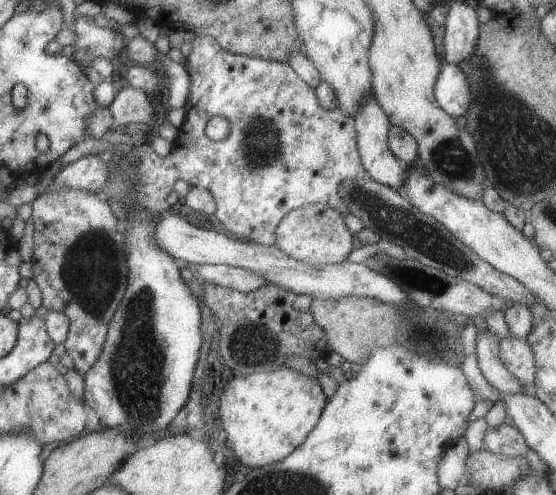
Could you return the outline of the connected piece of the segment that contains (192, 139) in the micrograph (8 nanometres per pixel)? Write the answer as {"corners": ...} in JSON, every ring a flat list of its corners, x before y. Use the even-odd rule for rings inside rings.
{"corners":[[196,36,192,42,192,50,190,54,184,58,182,66,184,70,188,72,188,98,186,98,186,118,184,118,184,124,178,128,178,134,172,142,172,148,170,148,170,154,166,158,154,154,154,150,144,142,144,144,138,144,134,148,130,148,130,152,122,158,122,160,114,160,114,166,108,168,108,180,104,184,104,188,98,192,100,198,104,202,112,202,112,204,118,204,122,210,126,210,128,214,132,210,140,210,140,212,148,212,150,216,162,216,162,214,168,214,166,212,166,198,168,194,174,190,174,184,178,180,184,180,190,188,206,188,214,200,216,200,216,212,212,214,212,220,214,224,218,226,218,230,222,230,224,234,232,236,232,238,238,238,238,240,246,240,246,242,256,242,256,244,262,244,262,246,274,246,276,244,276,226,280,224,280,220,290,212,290,210,296,210,300,206,306,206,306,204,328,204,330,208,334,208,338,214,346,216,350,214,348,206,344,204,342,196,338,194,338,184,344,182,344,180,352,180,352,182,362,182,362,180,368,180,370,174,364,170,362,162,360,162,360,154,358,154,358,144,356,144,356,130,354,130,354,118,348,116,346,112,342,112,340,108,336,110,324,110,316,98,316,92,314,88,310,88,304,80,300,80,300,76,294,72,294,68,290,68,286,62,272,62,272,60,264,60,264,58,250,58,250,56,240,56,240,54,232,54,232,52,226,52,214,38,210,36],[214,116,222,116,230,122,230,134,222,140,222,142,212,142,204,136,204,126,210,118]]}

